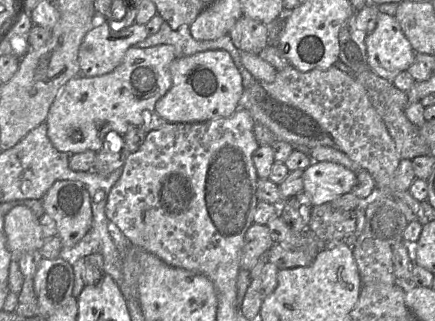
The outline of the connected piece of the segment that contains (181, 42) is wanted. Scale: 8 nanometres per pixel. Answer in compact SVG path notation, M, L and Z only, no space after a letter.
M164 21L156 33L148 35L133 47L148 48L160 44L172 45L176 57L190 56L207 50L226 50L241 74L243 88L248 88L255 82L255 78L242 64L240 51L235 47L228 34L215 40L200 41L192 37L189 25L181 25L177 29L172 29Z

